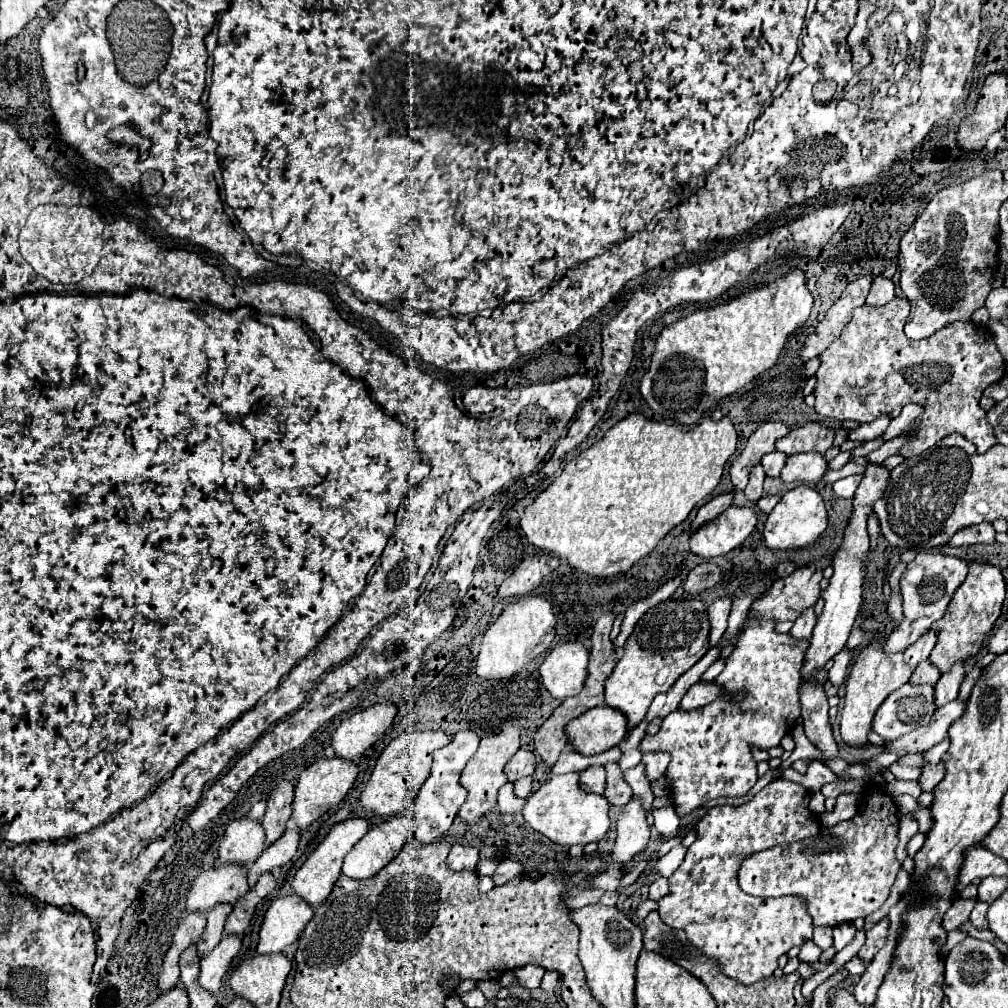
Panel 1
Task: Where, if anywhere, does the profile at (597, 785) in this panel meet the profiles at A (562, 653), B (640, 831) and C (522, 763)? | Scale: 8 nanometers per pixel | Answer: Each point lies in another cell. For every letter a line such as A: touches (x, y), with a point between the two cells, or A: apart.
A: apart
B: apart
C: apart

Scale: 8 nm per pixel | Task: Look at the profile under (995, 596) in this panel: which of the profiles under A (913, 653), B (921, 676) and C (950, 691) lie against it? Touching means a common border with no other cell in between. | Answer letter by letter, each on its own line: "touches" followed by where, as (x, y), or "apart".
A: touches (935, 642)
B: touches (935, 665)
C: touches (952, 666)

